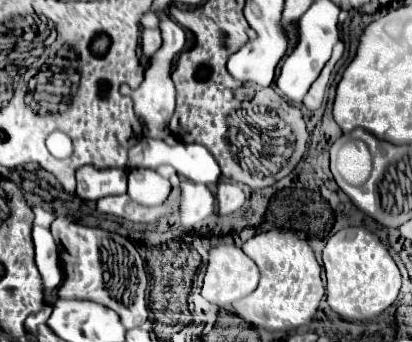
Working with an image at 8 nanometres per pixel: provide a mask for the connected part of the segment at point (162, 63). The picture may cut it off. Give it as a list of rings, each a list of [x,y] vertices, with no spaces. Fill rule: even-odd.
[[[161,16],[161,34],[163,34],[163,46],[151,56],[143,84],[131,92],[135,114],[143,124],[145,136],[149,138],[163,138],[167,134],[167,124],[175,110],[175,84],[171,80],[171,68],[173,68],[173,58],[183,50],[185,44],[183,28],[177,22],[173,22],[169,16]]]

